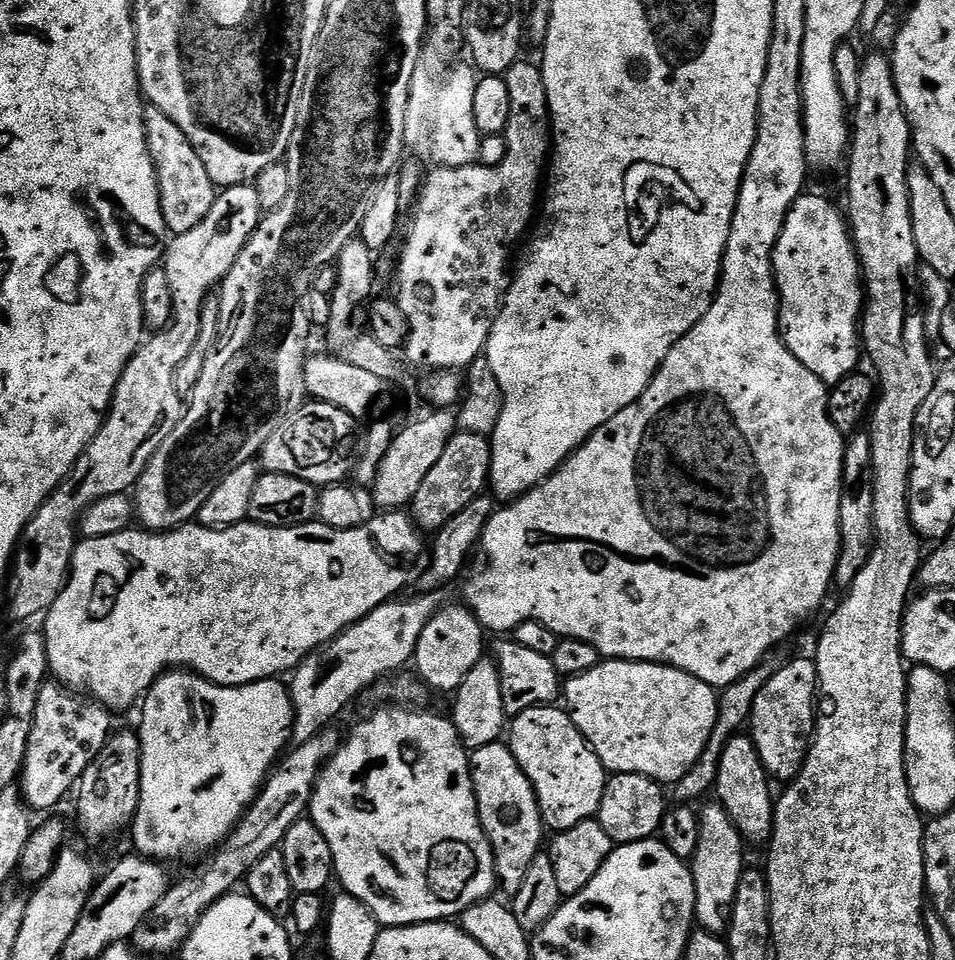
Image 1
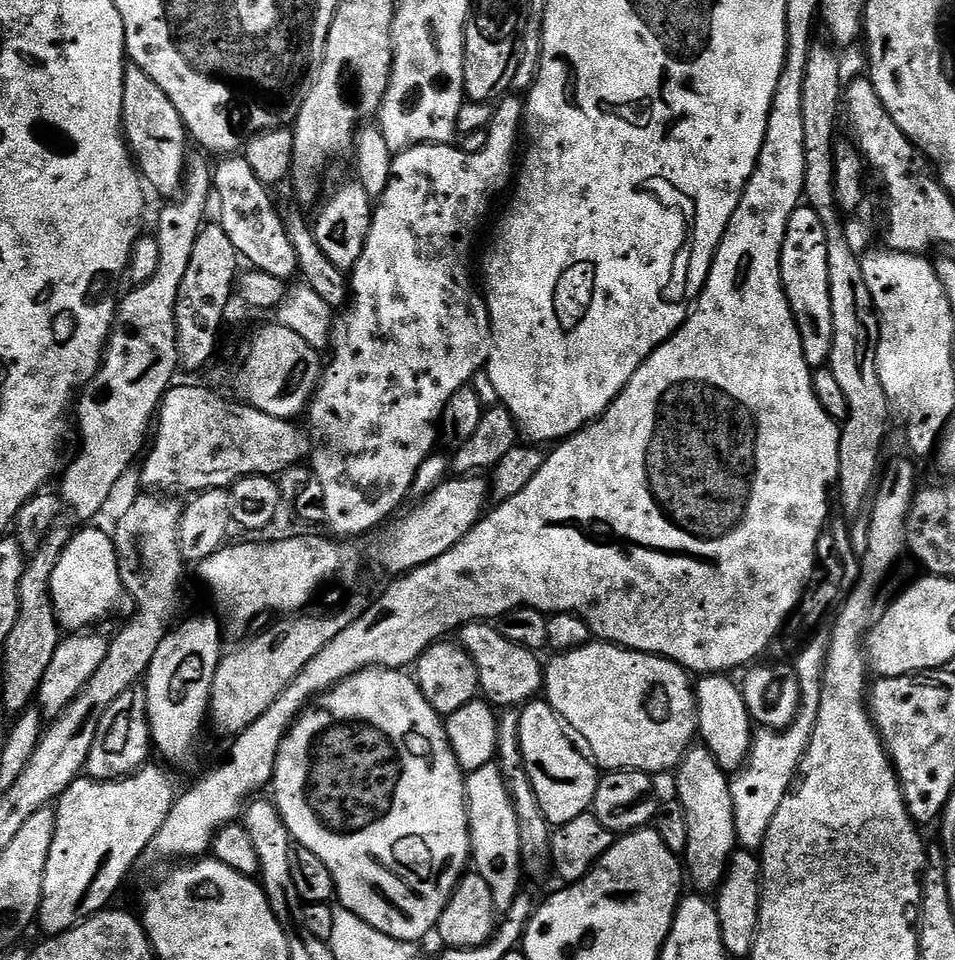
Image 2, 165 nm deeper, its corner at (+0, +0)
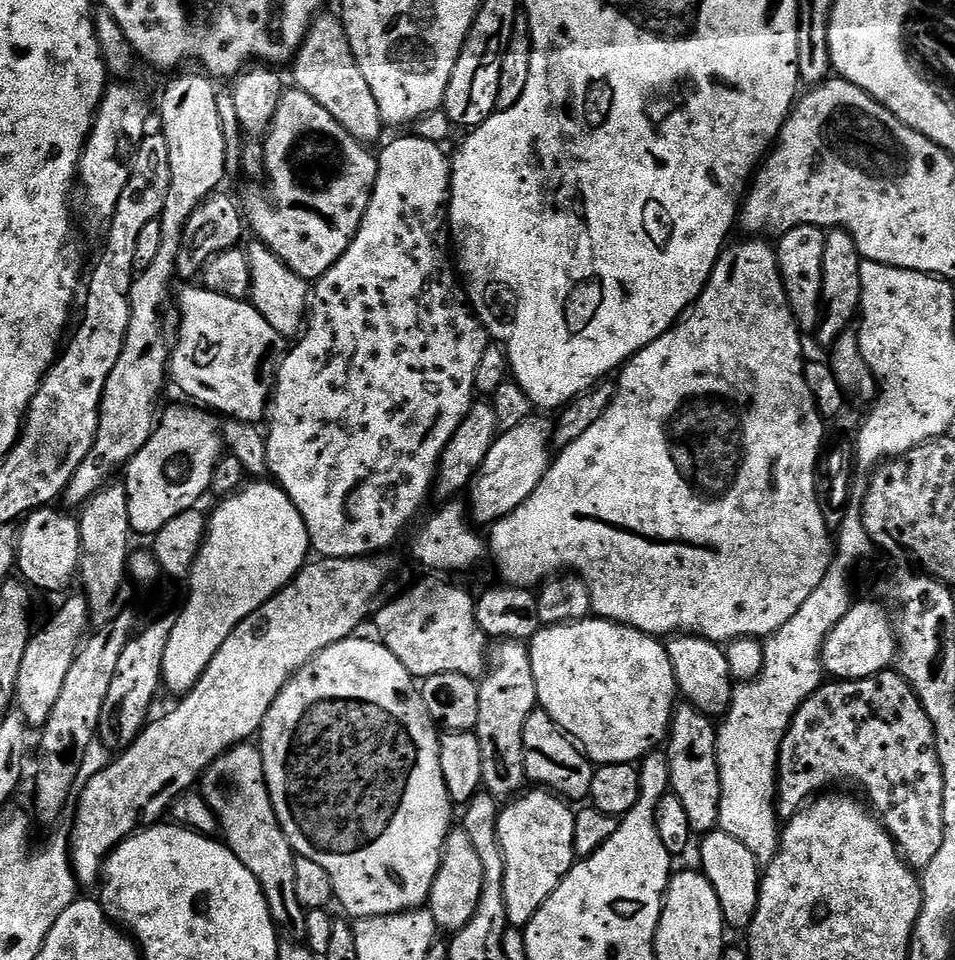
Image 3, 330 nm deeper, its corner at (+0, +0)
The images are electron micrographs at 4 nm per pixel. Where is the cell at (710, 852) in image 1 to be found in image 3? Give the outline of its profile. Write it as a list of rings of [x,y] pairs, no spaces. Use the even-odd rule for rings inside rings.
[[[684,702],[673,711],[672,727],[668,730],[666,751],[670,766],[670,792],[682,802],[690,817],[693,833],[713,831],[719,825],[718,810],[722,798],[720,767],[716,757],[716,734],[718,728],[713,717],[700,712]]]

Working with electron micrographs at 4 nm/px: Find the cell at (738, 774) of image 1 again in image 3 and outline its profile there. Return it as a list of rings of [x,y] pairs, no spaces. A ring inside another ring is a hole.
[[[677,634],[671,637],[666,647],[679,695],[700,712],[713,718],[723,718],[732,701],[734,687],[727,651],[704,636],[691,634]]]

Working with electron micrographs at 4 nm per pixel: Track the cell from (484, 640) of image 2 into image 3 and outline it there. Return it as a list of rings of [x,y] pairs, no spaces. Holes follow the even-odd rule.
[[[440,578],[428,579],[432,580],[414,585],[375,613],[379,639],[413,678],[466,674],[479,681],[489,665],[490,639],[475,617],[476,600],[464,588],[443,584]]]

